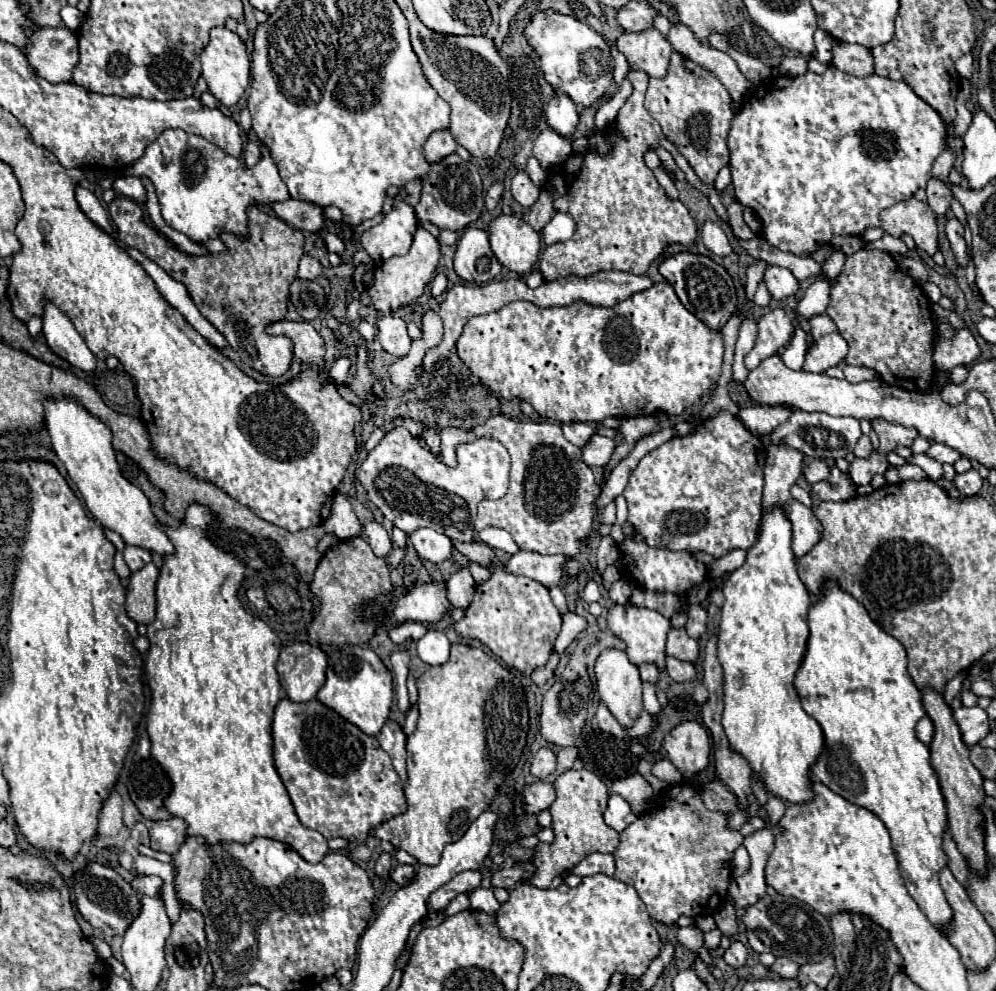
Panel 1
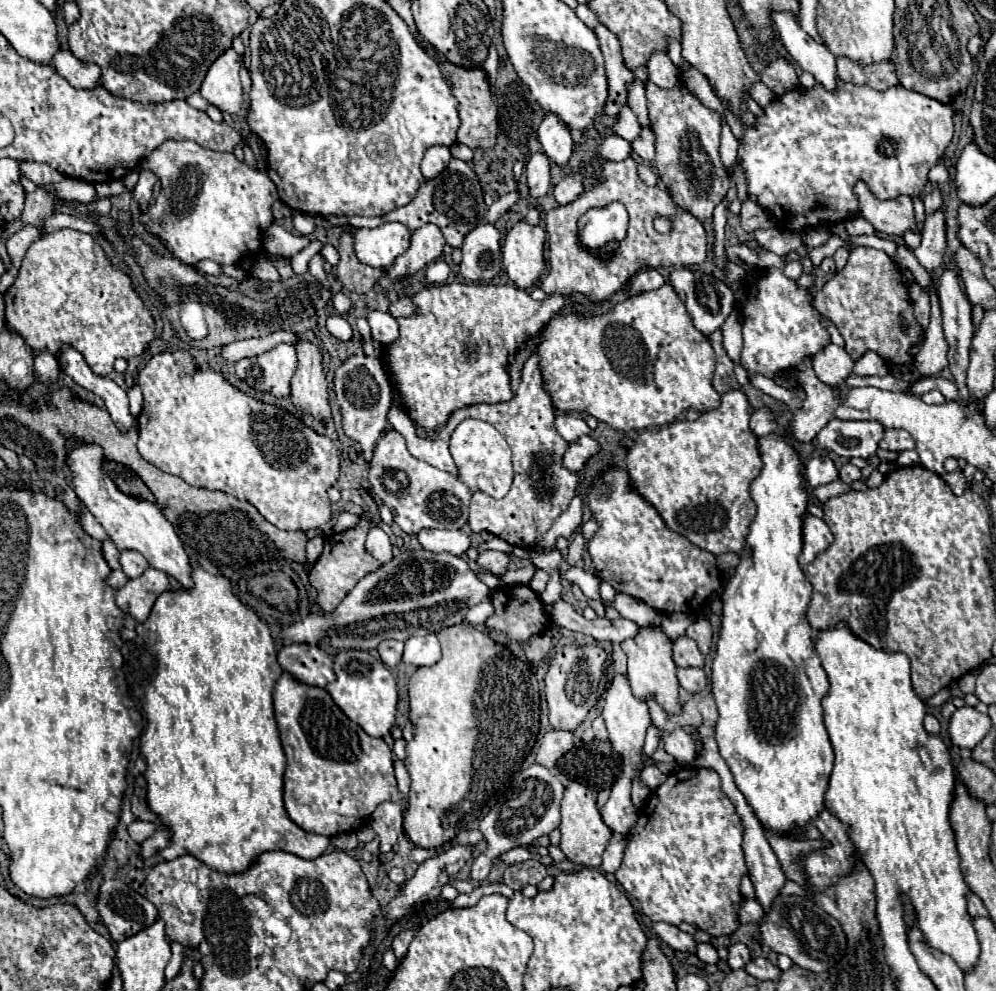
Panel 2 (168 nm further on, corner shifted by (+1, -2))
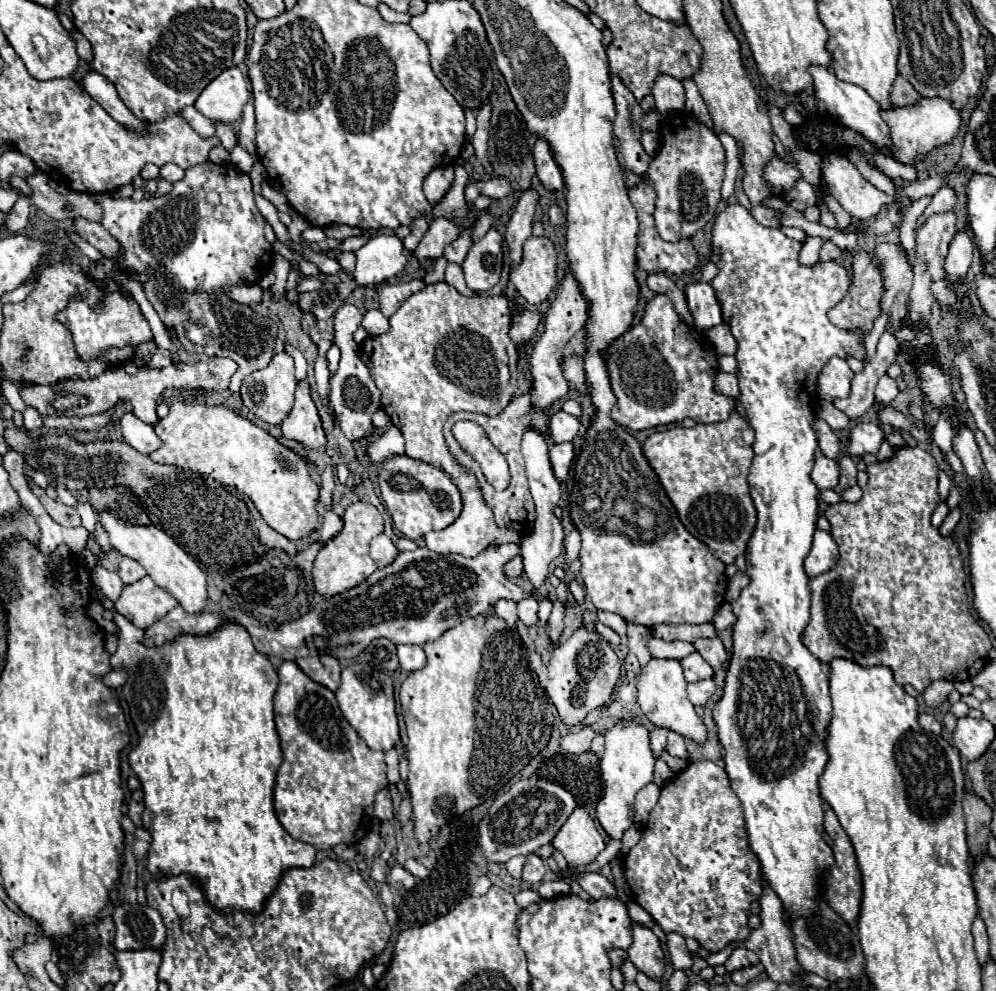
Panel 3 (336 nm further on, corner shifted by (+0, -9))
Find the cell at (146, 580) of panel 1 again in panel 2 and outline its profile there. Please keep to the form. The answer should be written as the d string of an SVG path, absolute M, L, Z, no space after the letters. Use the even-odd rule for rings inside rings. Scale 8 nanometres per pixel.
M148 568L142 576L128 580L126 586L118 590L116 606L122 612L130 614L138 624L142 624L148 618L156 598L170 588L170 578L164 572Z

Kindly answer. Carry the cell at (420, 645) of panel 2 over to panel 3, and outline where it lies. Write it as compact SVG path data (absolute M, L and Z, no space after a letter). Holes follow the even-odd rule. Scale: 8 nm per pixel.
M397 645L397 657L399 657L401 669L411 673L417 669L423 669L427 663L427 655L419 645Z

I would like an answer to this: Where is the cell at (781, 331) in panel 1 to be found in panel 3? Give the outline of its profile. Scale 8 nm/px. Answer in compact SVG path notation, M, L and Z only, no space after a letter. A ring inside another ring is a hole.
M729 203L727 209L723 213L719 213L715 217L715 227L713 227L713 251L719 253L721 261L717 263L719 267L719 275L713 279L711 287L715 289L715 293L721 299L723 305L723 319L729 325L733 337L737 339L737 363L739 363L739 389L741 389L741 403L747 411L747 419L755 431L755 443L753 443L753 463L751 463L751 471L749 471L749 489L751 489L751 499L755 503L757 509L757 525L755 531L747 543L747 551L745 551L745 559L747 559L747 567L745 567L745 575L751 579L749 585L741 591L739 599L731 603L733 613L737 617L735 625L733 625L733 651L731 651L731 659L727 665L727 673L725 673L725 687L723 687L723 695L721 699L715 703L713 707L713 719L717 723L717 735L719 741L725 749L723 761L725 761L725 771L729 775L731 781L731 789L735 791L735 795L741 801L743 807L743 817L745 817L745 827L747 827L747 835L749 835L749 847L753 849L753 853L759 857L761 861L761 873L763 879L771 885L771 889L781 897L785 909L791 915L807 915L807 913L815 913L817 911L817 899L819 899L819 873L825 871L831 863L833 863L833 853L831 847L823 841L823 801L819 797L819 777L827 765L827 749L823 745L823 737L825 737L825 727L827 721L831 719L831 695L829 695L829 677L823 671L823 665L817 657L811 655L811 651L803 645L803 631L809 623L809 607L811 607L811 591L809 591L809 577L803 571L803 561L811 551L811 543L813 543L813 533L817 529L817 487L811 481L809 473L813 469L813 455L817 449L817 435L811 427L813 423L813 401L815 401L815 385L817 385L817 373L823 369L823 365L831 359L831 357L865 357L865 349L863 349L863 335L861 333L851 333L845 329L835 327L829 319L827 319L827 311L839 303L845 293L847 287L851 283L851 277L847 273L847 269L843 265L837 265L835 261L827 261L827 263L815 263L813 267L803 267L797 261L801 243L789 239L787 235L781 233L781 229L767 229L763 225L759 225L751 213L737 205L737 203Z

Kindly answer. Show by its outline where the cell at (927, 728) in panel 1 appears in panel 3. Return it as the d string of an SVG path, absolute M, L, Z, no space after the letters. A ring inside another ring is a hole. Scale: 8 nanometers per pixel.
M927 713L919 715L919 725L921 725L925 731L931 731L931 733L935 733L935 735L941 735L941 725L935 721L933 715L927 715Z

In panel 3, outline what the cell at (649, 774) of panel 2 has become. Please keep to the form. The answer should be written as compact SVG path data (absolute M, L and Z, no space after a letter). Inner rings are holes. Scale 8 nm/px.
M655 783L645 785L637 793L637 799L635 799L635 825L643 827L647 823L647 817L649 817L651 809L657 805L657 799L659 799L659 785L655 785Z

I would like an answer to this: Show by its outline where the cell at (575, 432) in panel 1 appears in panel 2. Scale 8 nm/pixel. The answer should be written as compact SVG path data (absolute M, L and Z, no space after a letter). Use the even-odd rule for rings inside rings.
M558 414L554 420L554 428L566 442L576 442L580 436L590 434L588 424L578 414Z

